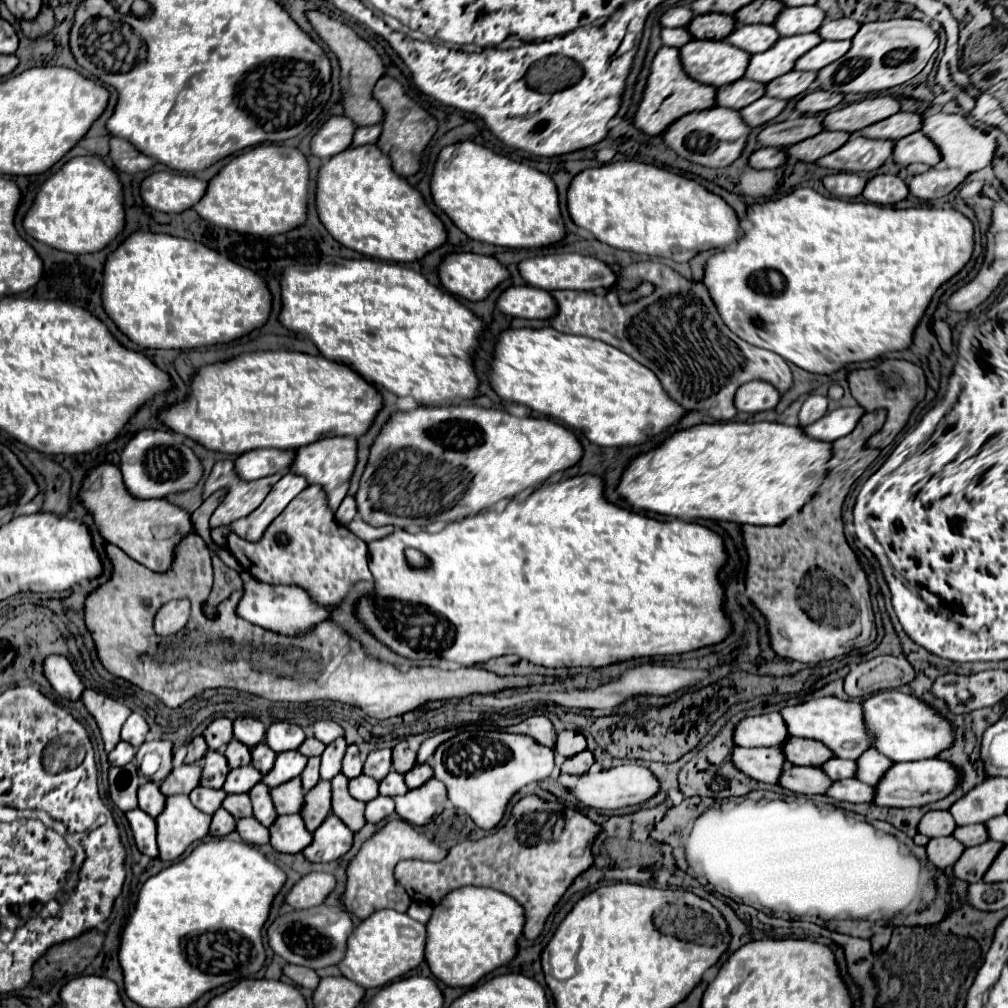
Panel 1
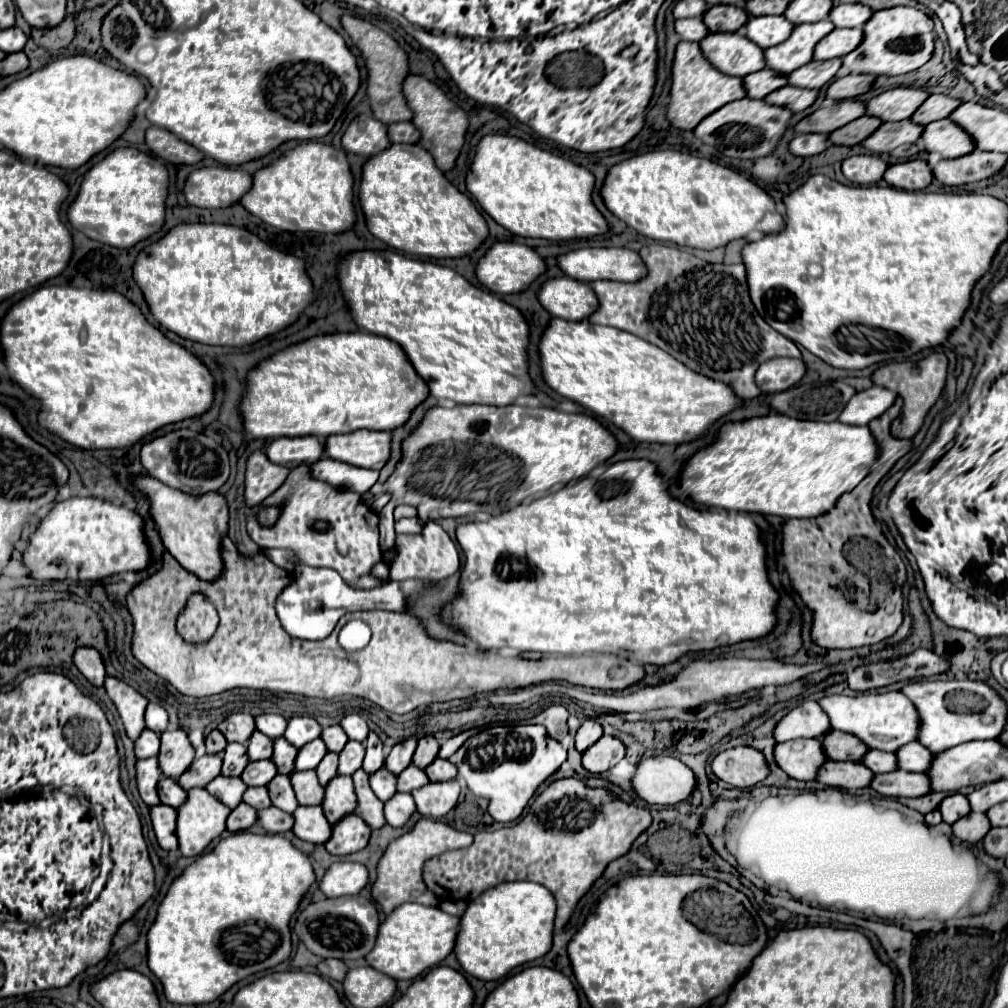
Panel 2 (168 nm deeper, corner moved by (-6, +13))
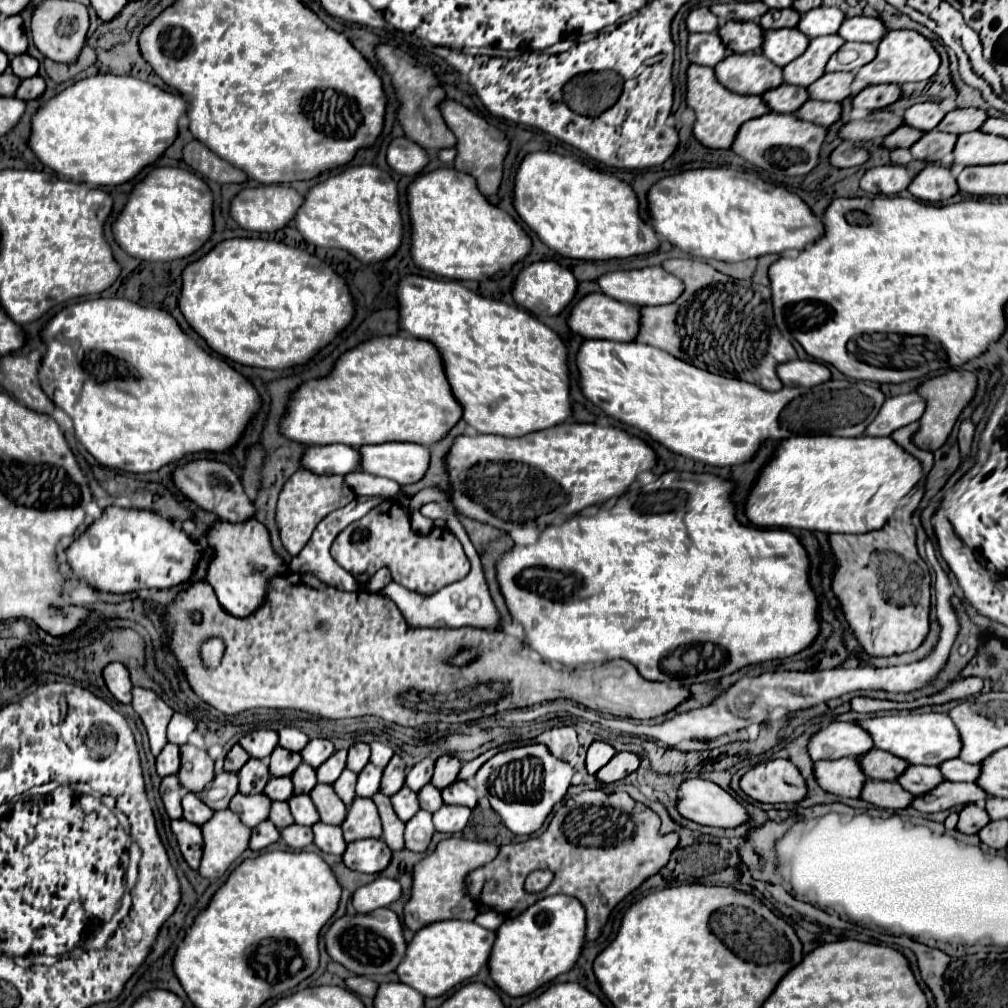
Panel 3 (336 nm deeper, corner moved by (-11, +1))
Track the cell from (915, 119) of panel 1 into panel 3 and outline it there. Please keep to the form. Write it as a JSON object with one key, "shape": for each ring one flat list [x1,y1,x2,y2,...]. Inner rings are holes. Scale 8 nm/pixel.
{"shape":[[957,108,951,110,945,120,939,124,941,132,953,132,953,134,965,134,979,130,983,122,987,120,987,112,979,108]]}

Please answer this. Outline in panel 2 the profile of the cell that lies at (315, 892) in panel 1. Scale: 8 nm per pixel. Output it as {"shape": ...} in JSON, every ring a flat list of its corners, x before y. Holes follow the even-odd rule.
{"shape":[[334,862,324,878,318,882,318,888,324,896,336,898,346,894,358,894,368,882,368,872,362,864,356,862]]}

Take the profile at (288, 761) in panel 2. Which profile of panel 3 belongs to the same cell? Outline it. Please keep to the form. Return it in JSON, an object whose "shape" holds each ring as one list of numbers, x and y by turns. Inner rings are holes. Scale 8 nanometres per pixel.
{"shape":[[301,764,297,770,295,770,295,776,291,776,293,784,295,784,295,794,309,794,315,784,317,784,317,774,315,774,315,768,311,768,309,764]]}

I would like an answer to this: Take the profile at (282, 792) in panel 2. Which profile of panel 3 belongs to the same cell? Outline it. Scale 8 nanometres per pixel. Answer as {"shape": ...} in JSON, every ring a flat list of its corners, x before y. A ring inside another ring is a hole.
{"shape":[[297,794,291,798,289,802,291,806,291,814,295,816,295,822,297,824,303,824,303,826,313,826,319,822,319,812,311,800,311,796,303,796,303,794]]}

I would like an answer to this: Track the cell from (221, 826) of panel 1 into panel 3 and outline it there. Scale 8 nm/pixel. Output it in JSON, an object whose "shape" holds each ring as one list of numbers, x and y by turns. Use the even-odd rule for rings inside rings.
{"shape":[[267,820,265,824,259,824,259,828,253,828,253,836,251,836,249,848,255,850,255,852,259,852,259,850,271,846,273,842,277,842,279,836,281,836,279,828,275,828,275,826]]}

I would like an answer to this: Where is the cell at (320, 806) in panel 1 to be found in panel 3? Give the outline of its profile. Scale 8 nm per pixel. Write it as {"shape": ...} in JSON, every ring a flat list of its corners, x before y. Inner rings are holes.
{"shape":[[355,798,355,804,349,806,347,820,341,824,341,828,347,842,363,838,381,838,383,826,375,802,367,798]]}

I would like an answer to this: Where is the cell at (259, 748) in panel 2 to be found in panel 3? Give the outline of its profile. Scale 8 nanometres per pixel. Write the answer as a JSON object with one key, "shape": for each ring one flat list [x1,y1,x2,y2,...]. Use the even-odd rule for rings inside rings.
{"shape":[[279,746,271,754,269,768,271,768,271,774,273,776,291,776,301,762,303,762,303,758,301,758,299,752,291,752,291,750]]}

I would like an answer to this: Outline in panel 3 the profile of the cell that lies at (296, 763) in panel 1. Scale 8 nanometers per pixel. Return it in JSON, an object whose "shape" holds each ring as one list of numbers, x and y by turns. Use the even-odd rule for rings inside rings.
{"shape":[[337,750,331,760,327,760,325,764,321,764,317,768,317,776,319,776,319,782,323,784,333,784,341,772,345,770,345,764,347,764,347,750]]}

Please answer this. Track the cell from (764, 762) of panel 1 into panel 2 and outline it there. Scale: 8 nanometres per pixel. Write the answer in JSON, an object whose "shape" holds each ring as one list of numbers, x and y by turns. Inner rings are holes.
{"shape":[[798,738,774,746,774,762,796,780,814,780,816,770,824,764,824,760,822,740,818,738]]}

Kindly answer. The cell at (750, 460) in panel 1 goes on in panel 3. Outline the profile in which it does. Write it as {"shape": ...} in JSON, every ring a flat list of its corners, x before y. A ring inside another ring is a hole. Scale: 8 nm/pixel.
{"shape":[[793,436,789,440,779,442,777,452,773,456,773,460,763,468,757,486,749,492,749,496,745,498,745,514,747,518,763,528,795,528,795,530,815,530,815,532,843,532,843,534,865,534,871,530,881,530,887,520,895,514,897,508,901,508,907,502,907,496,913,492,913,488,917,486,917,482,921,480,923,474,923,466,921,462,911,456,909,452,905,452,895,440,891,438,871,438,871,436,859,436,859,438,835,438,835,436]]}

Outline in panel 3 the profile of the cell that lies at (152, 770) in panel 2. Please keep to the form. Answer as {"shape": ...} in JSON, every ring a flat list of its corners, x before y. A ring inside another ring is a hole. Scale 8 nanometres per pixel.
{"shape":[[167,776,161,782,161,798,167,808,169,818,183,818,183,808,181,808,181,782,177,776]]}

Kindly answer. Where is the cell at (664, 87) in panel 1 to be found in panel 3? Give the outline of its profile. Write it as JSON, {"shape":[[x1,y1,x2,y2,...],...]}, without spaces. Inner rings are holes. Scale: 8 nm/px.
{"shape":[[691,64,687,70,687,104,697,112,693,132,697,140,709,148,731,148,741,124,771,112,771,108,763,102,761,96,741,96,729,92,711,72,711,68,699,68,697,64]]}

